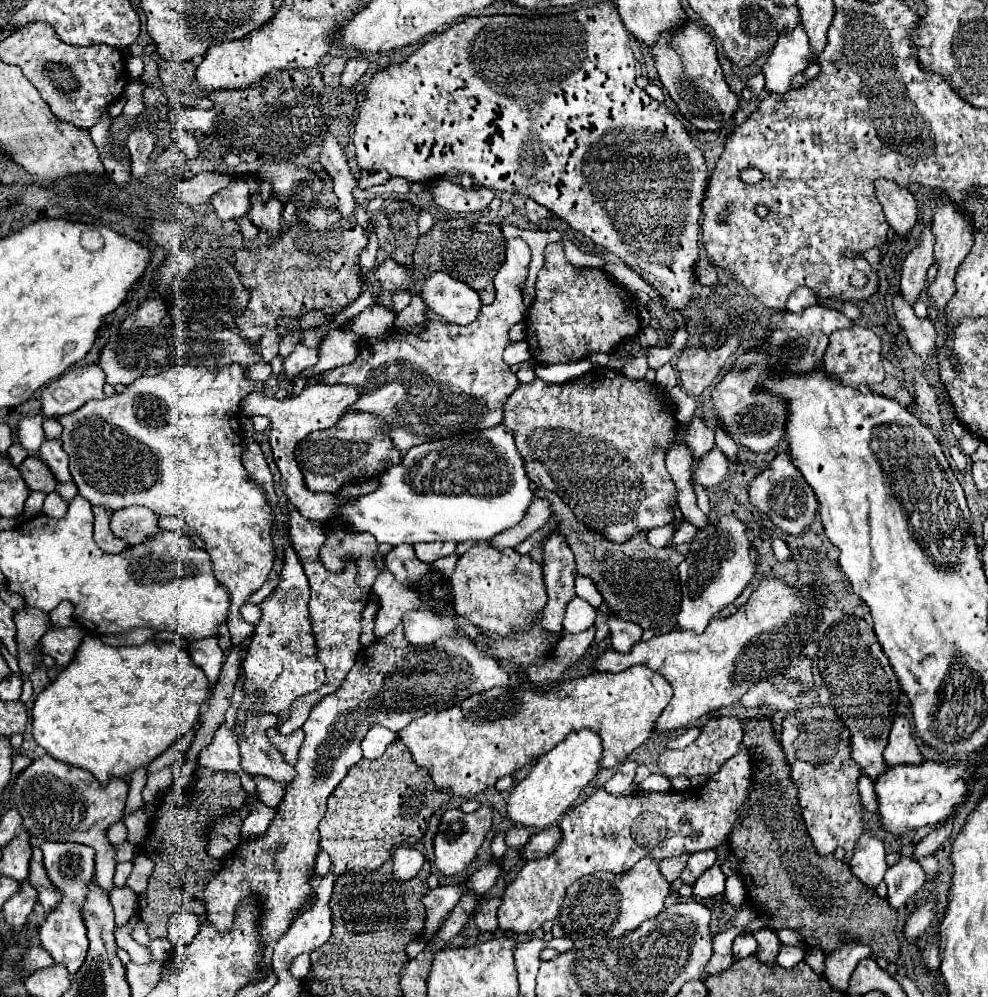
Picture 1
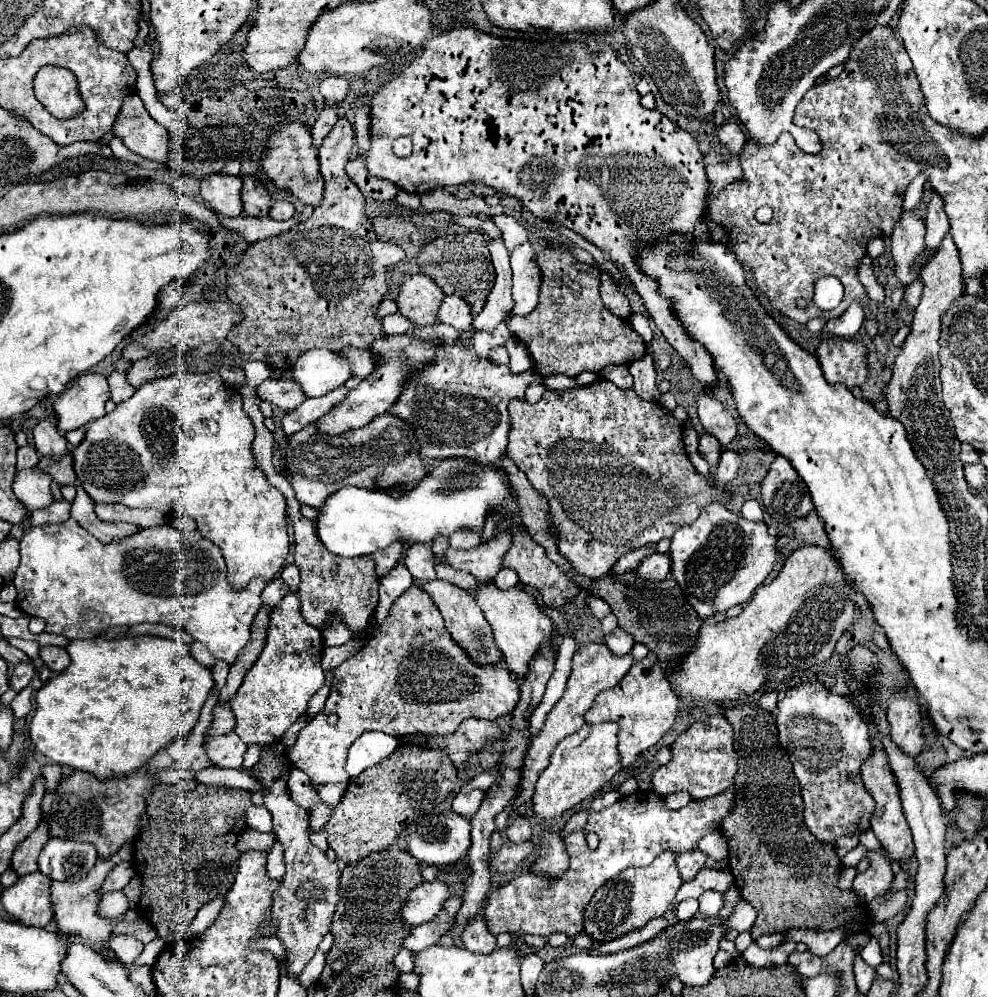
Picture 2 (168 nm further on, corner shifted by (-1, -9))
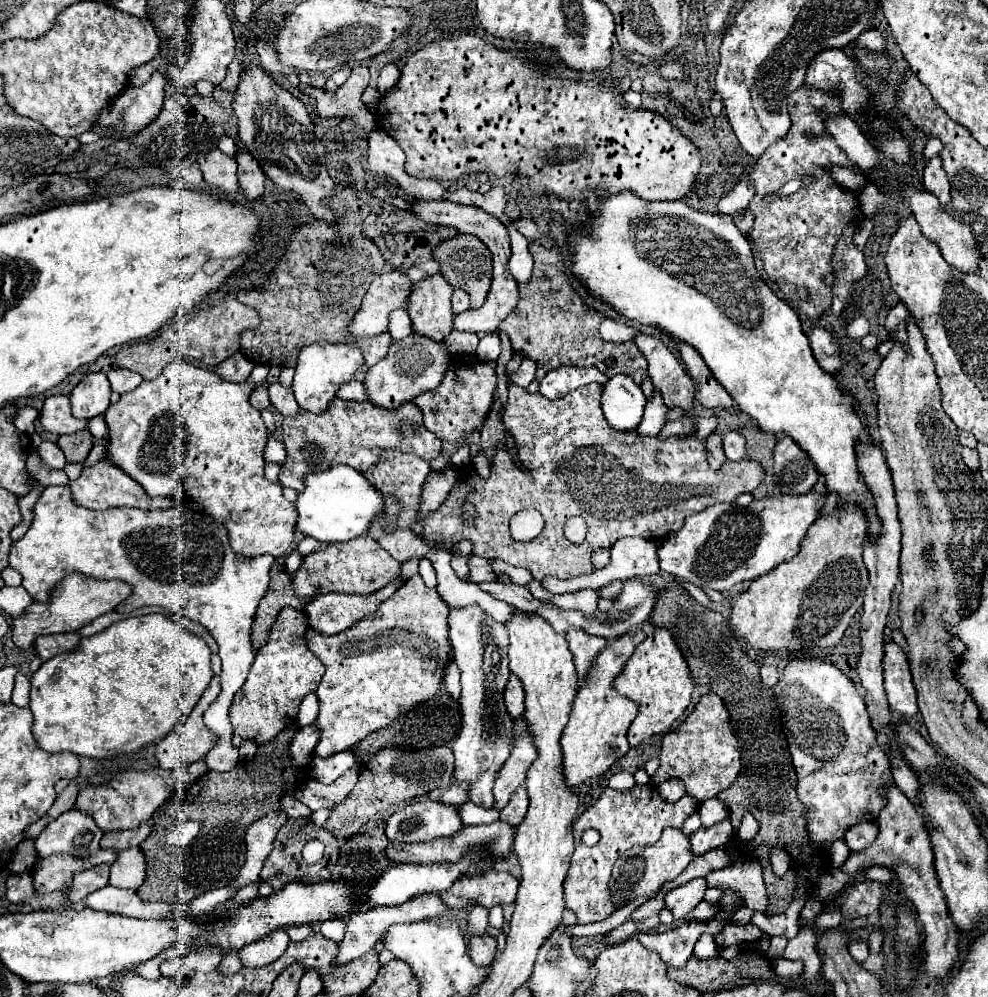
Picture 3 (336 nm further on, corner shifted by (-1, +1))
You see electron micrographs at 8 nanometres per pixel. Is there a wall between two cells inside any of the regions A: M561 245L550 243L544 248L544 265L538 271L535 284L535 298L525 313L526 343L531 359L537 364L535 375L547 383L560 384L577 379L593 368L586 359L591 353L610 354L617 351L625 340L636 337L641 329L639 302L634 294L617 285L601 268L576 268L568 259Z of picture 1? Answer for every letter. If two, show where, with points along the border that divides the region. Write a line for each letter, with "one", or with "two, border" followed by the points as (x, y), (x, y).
A: two, border (585, 358), (567, 363), (537, 365)

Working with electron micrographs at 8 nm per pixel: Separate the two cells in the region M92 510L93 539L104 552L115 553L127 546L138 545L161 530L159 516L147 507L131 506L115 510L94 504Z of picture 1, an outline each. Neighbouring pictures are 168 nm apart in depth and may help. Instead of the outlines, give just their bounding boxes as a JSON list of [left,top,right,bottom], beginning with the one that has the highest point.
[[92,504,127,553],[110,507,161,546]]

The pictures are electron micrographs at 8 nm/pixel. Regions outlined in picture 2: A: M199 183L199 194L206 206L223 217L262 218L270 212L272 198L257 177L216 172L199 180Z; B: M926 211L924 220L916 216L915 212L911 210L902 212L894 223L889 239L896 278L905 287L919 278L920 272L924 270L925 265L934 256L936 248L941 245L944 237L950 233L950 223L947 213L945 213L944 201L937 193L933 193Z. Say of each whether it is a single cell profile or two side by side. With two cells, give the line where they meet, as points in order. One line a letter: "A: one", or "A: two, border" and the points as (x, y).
A: two, border (243, 176), (240, 192), (243, 215)
B: two, border (924, 220), (924, 247), (912, 265), (912, 269), (918, 275)

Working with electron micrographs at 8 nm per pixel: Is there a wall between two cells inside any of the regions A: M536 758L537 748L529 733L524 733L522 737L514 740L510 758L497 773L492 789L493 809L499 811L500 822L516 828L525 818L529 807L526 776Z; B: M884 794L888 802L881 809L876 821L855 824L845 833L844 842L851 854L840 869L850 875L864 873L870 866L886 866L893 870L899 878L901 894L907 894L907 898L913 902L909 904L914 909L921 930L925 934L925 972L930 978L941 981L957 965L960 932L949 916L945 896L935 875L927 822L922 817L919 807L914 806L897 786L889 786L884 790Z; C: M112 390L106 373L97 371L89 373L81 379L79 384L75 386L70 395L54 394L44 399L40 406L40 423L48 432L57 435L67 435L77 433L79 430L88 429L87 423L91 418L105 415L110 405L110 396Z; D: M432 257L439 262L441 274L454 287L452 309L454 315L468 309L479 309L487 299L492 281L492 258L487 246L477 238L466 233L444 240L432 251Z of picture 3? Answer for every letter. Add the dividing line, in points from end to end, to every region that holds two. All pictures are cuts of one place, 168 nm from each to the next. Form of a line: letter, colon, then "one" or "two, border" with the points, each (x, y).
A: two, border (525, 785), (523, 784), (508, 799), (500, 811)
B: two, border (876, 820), (878, 828), (876, 837), (864, 848), (858, 848), (851, 852)
C: two, border (70, 395), (71, 413), (75, 417), (87, 421)
D: two, border (454, 288), (460, 287), (466, 293), (469, 297), (470, 308)

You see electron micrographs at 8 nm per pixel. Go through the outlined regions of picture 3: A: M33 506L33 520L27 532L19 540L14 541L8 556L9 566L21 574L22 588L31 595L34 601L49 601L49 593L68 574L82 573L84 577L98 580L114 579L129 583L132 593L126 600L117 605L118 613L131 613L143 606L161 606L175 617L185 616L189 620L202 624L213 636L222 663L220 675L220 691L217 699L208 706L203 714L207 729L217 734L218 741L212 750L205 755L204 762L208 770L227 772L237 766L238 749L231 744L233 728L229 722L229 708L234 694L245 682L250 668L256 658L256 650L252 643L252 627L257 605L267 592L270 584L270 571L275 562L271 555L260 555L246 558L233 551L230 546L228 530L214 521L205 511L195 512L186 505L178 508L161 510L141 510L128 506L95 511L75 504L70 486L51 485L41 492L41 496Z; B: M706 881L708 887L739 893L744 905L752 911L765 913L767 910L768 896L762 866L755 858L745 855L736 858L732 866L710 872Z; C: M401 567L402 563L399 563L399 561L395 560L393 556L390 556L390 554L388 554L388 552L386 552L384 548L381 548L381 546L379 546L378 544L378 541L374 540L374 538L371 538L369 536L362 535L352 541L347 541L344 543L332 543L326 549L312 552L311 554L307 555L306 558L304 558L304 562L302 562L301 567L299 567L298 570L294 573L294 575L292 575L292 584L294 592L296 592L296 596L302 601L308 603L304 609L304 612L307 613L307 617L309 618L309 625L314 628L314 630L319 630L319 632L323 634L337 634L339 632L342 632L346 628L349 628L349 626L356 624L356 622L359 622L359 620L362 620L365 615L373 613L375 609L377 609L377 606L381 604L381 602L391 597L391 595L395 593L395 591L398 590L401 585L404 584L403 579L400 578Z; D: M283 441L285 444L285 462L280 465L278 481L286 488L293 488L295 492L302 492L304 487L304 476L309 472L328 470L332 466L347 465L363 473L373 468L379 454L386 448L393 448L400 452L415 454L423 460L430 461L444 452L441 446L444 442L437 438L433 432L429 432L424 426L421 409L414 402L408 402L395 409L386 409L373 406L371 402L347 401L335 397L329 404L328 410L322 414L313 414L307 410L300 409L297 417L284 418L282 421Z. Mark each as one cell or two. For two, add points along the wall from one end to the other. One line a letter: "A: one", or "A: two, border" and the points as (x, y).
A: one
B: one
C: two, border (399, 578), (395, 577), (386, 585), (367, 594), (328, 591), (314, 596), (307, 602)
D: one

